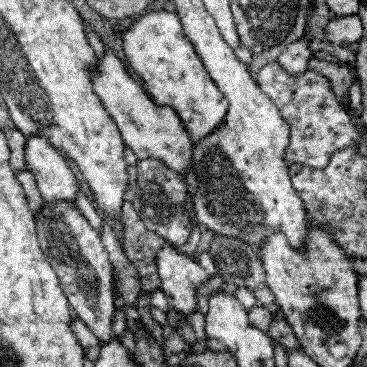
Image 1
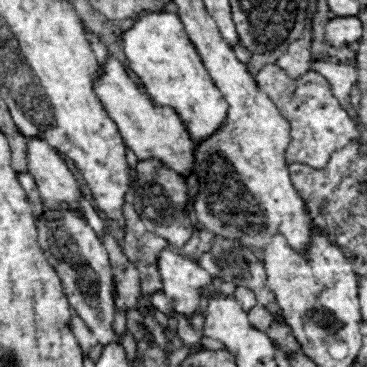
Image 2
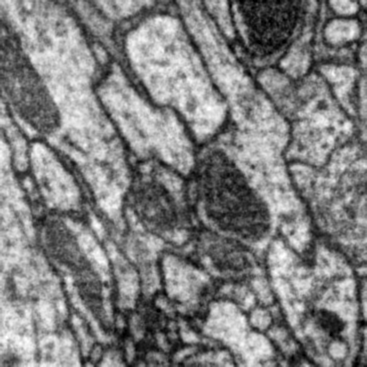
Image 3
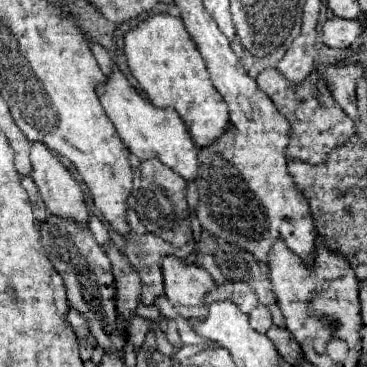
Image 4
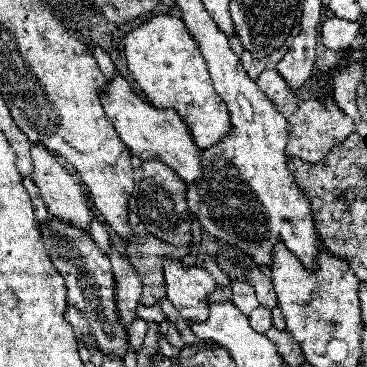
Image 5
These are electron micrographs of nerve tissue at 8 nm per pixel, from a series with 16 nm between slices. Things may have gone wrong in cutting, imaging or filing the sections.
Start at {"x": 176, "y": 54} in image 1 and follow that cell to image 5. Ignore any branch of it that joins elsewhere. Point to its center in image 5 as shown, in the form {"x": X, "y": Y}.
{"x": 163, "y": 57}

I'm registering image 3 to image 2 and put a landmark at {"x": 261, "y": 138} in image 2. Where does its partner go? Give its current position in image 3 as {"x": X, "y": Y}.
{"x": 261, "y": 138}

